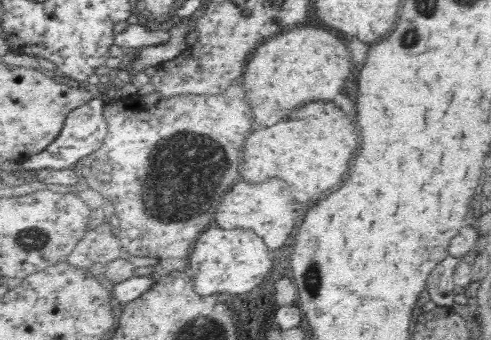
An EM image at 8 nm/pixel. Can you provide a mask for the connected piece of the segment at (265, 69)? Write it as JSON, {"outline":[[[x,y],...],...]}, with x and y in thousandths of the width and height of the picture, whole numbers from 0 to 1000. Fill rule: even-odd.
{"outline":[[[603,79],[554,121],[538,126],[511,162],[495,215],[501,291],[513,315],[517,350],[534,374],[554,374],[578,356],[595,326],[640,303],[676,297],[697,274],[701,244],[717,209],[713,156],[701,132],[701,112],[644,85],[644,79]]]}

